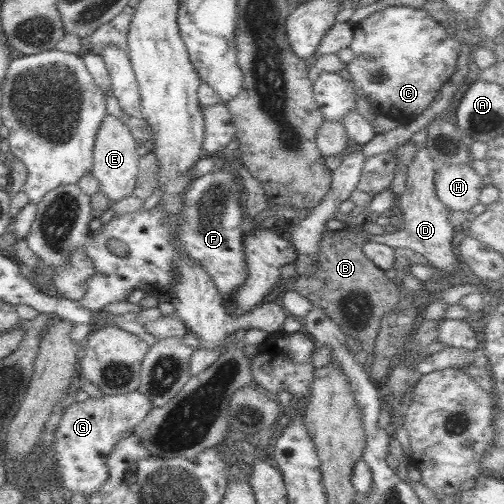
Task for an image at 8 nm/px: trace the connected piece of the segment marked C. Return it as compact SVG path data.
M392 5L373 12L353 25L353 40L349 48L355 57L346 64L353 82L349 83L338 73L321 71L313 84L318 108L326 121L341 121L348 111L355 109L355 98L364 97L370 104L372 102L370 99L374 104L377 103L373 107L374 111L386 114L389 118L400 122L400 125L410 125L412 118L417 117L436 98L440 87L454 74L459 52L464 47L460 42L461 38L454 35L453 31L445 30L424 9L408 5Z

